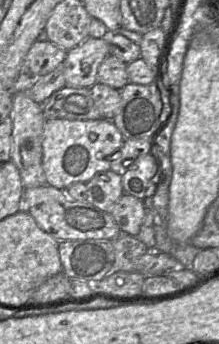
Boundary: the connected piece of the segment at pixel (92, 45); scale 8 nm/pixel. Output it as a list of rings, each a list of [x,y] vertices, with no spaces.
[[[93,37],[68,50],[63,61],[66,86],[91,88],[97,82],[100,64],[109,54],[107,42]]]

